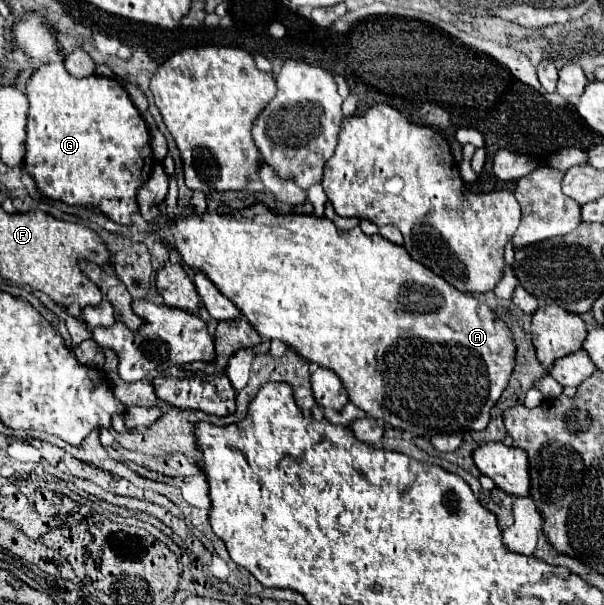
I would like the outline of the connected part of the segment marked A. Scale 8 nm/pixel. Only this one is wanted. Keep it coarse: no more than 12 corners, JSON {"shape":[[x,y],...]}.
{"shape":[[266,203],[160,221],[368,417],[480,431],[508,327],[402,245]]}

